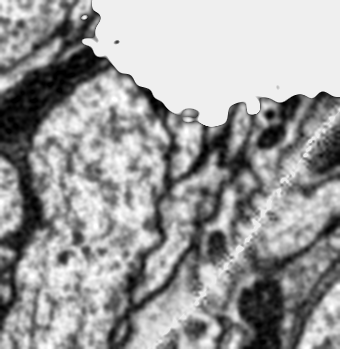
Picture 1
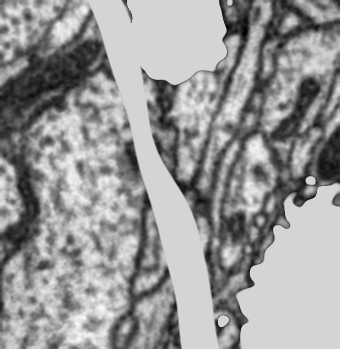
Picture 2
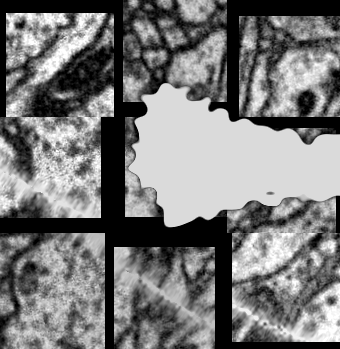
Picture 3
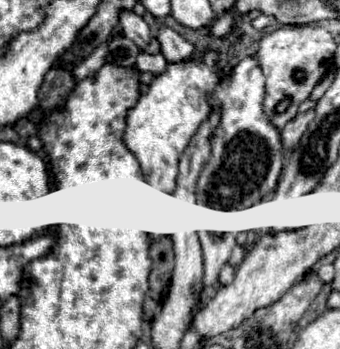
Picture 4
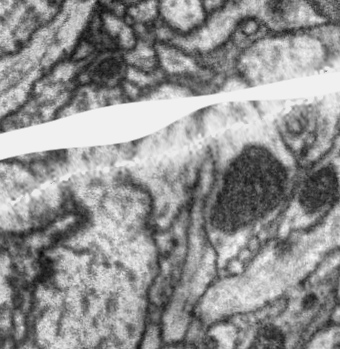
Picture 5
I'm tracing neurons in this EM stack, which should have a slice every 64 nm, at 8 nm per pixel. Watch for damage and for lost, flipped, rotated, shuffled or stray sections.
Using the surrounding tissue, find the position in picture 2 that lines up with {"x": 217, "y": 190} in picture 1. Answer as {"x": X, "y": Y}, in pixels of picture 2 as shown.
{"x": 232, "y": 181}

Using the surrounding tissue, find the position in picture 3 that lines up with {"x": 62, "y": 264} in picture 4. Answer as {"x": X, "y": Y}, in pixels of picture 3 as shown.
{"x": 57, "y": 248}

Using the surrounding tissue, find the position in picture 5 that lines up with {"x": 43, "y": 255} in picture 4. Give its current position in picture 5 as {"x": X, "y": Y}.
{"x": 51, "y": 240}

